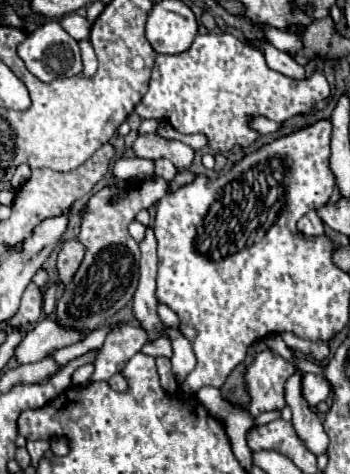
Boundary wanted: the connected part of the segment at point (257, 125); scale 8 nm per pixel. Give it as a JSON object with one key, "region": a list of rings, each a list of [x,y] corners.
{"region":[[[254,115],[254,117],[250,117],[248,127],[250,127],[252,131],[258,131],[258,133],[272,133],[272,131],[276,131],[280,125],[274,123],[274,121],[270,121],[270,119],[266,119],[266,117]]]}

